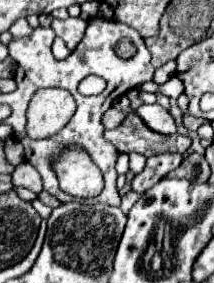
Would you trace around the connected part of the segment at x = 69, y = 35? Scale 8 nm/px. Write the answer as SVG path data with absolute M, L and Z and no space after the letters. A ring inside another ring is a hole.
M69 17L69 19L59 20L53 19L51 29L55 31L57 37L61 37L65 41L65 45L73 51L77 47L77 43L83 39L87 21L81 17Z

